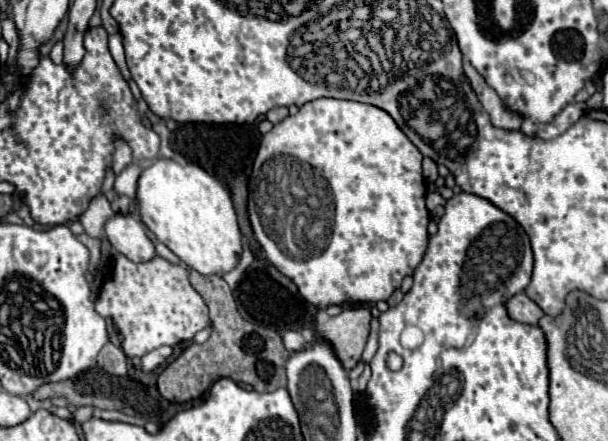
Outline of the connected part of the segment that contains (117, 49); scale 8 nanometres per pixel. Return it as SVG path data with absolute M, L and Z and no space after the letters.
M116 33L116 35L110 35L110 53L112 53L112 57L114 57L114 61L116 61L116 65L118 65L120 73L122 73L122 77L124 77L126 81L130 81L130 71L128 71L128 67L126 67L126 61L124 61L122 37L120 37L118 33Z

